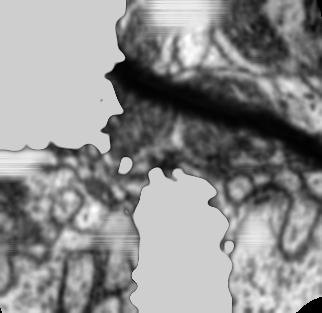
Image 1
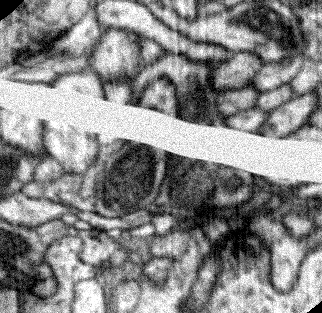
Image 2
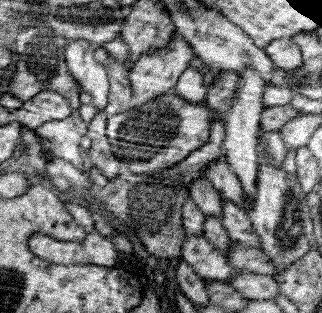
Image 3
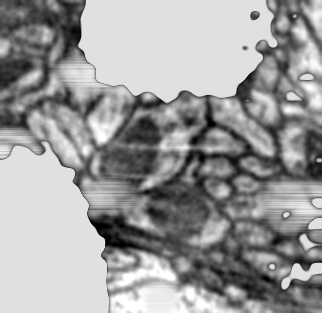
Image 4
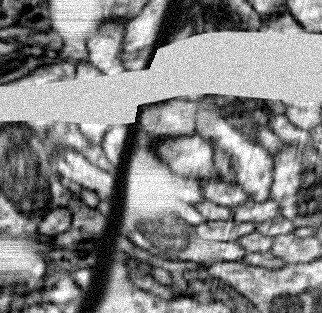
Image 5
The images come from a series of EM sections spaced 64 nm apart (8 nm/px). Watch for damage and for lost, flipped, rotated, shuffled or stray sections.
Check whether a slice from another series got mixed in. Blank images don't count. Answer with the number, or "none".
none

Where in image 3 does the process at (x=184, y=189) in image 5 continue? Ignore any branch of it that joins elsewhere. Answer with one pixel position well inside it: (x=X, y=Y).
(x=203, y=194)

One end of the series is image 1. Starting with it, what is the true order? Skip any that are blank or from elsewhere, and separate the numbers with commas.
1, 2, 3, 4, 5

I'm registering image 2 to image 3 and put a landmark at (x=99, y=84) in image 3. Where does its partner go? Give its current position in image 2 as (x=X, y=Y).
(x=62, y=209)

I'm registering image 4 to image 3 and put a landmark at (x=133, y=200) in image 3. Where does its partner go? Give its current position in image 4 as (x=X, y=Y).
(x=156, y=209)

